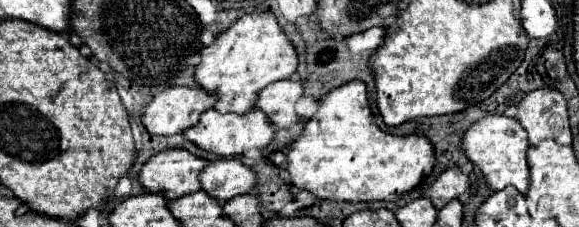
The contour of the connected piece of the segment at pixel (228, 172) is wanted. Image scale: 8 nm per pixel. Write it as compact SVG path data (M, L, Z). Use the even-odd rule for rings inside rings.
M222 159L204 167L200 175L202 189L218 201L230 201L236 195L252 193L256 189L256 173L238 159Z

